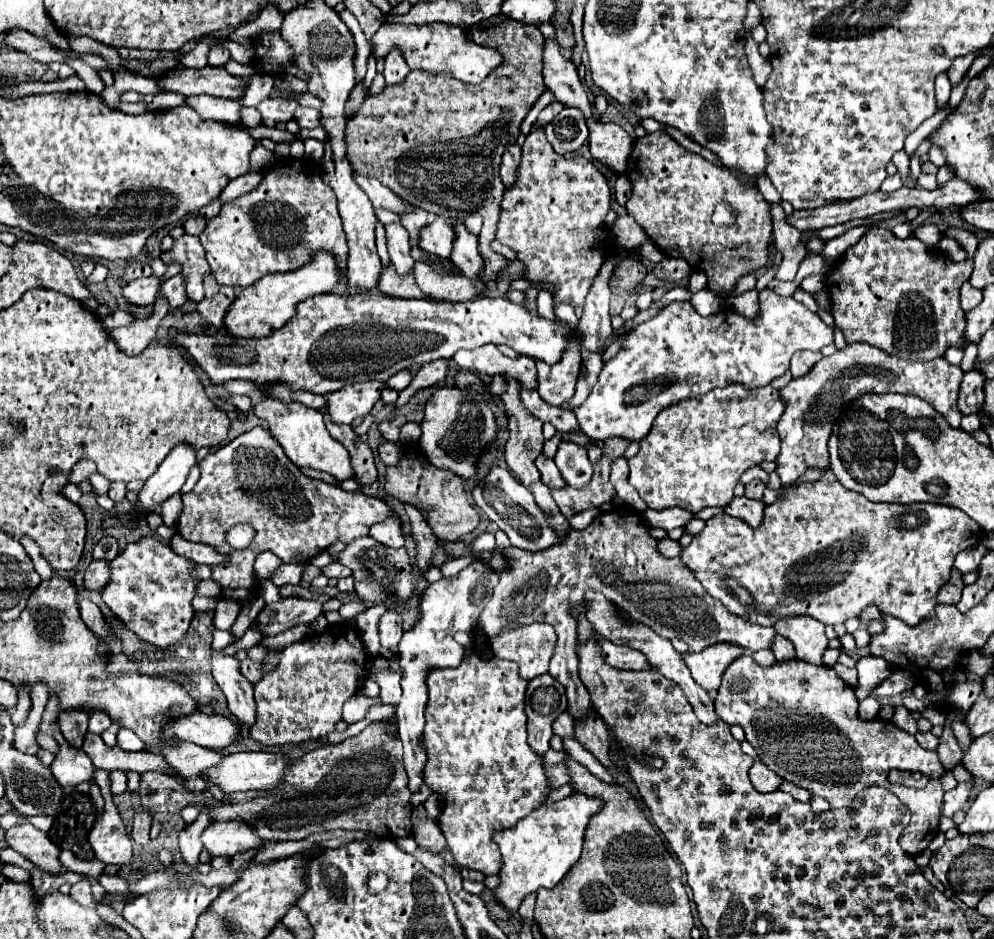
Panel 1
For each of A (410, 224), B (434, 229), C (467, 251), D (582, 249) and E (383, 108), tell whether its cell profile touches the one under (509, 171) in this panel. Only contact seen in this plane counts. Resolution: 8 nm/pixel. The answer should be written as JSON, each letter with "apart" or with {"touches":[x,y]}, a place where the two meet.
{"A":"apart","B":"apart","C":"apart","D":{"touches":[518,169]},"E":{"touches":[501,163]}}

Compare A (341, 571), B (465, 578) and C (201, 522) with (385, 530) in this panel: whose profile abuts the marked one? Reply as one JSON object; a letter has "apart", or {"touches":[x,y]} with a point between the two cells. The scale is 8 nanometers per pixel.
{"A":"apart","B":"apart","C":{"touches":[378,522]}}

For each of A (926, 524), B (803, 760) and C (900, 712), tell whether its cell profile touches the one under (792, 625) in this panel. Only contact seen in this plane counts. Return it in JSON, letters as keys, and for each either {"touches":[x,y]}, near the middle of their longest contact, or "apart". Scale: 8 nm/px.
{"A":{"touches":[799,615]},"B":{"touches":[807,661]},"C":"apart"}

